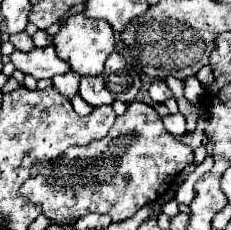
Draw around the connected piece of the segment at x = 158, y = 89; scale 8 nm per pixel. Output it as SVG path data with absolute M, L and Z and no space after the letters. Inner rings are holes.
M153 81L151 87L149 87L149 97L155 101L155 103L165 103L167 99L173 97L171 89L167 87L165 81Z

